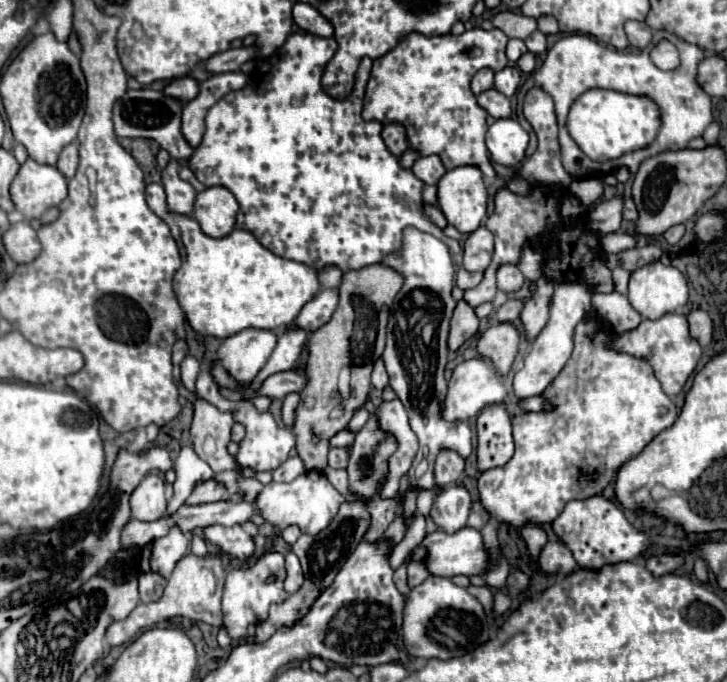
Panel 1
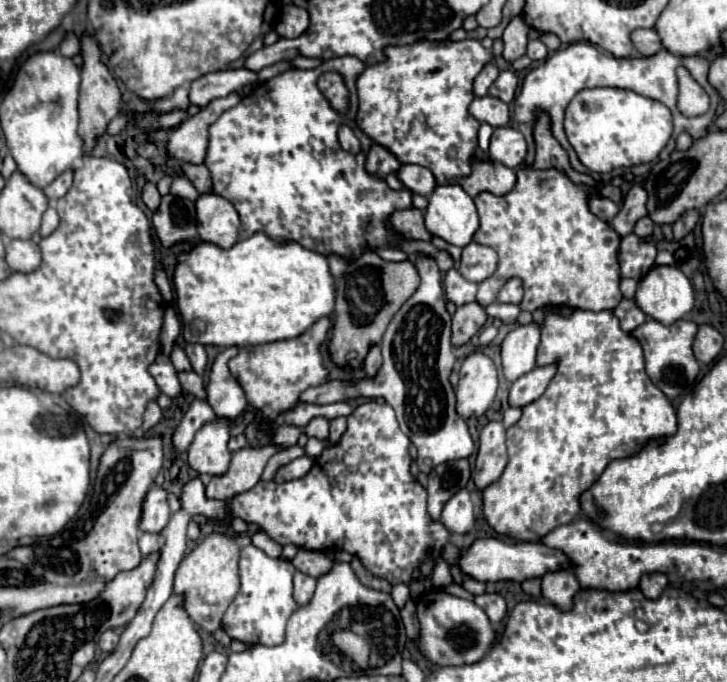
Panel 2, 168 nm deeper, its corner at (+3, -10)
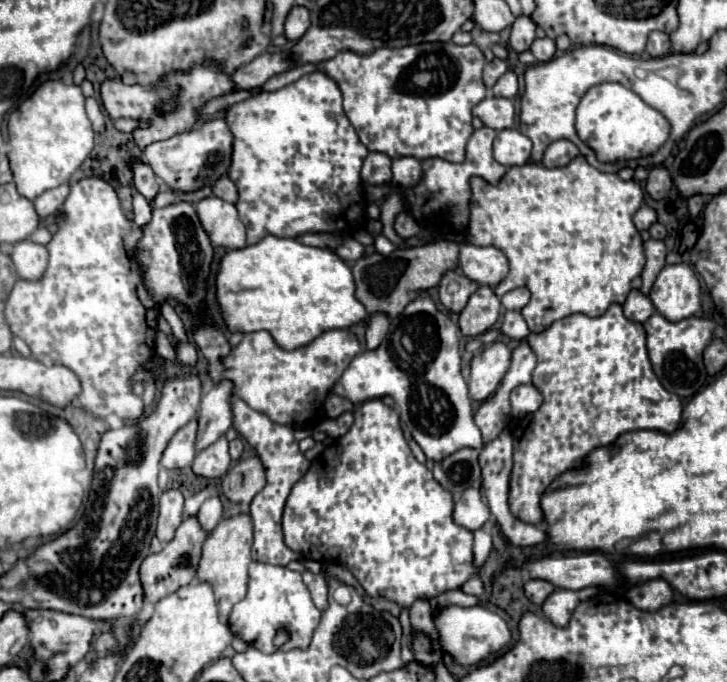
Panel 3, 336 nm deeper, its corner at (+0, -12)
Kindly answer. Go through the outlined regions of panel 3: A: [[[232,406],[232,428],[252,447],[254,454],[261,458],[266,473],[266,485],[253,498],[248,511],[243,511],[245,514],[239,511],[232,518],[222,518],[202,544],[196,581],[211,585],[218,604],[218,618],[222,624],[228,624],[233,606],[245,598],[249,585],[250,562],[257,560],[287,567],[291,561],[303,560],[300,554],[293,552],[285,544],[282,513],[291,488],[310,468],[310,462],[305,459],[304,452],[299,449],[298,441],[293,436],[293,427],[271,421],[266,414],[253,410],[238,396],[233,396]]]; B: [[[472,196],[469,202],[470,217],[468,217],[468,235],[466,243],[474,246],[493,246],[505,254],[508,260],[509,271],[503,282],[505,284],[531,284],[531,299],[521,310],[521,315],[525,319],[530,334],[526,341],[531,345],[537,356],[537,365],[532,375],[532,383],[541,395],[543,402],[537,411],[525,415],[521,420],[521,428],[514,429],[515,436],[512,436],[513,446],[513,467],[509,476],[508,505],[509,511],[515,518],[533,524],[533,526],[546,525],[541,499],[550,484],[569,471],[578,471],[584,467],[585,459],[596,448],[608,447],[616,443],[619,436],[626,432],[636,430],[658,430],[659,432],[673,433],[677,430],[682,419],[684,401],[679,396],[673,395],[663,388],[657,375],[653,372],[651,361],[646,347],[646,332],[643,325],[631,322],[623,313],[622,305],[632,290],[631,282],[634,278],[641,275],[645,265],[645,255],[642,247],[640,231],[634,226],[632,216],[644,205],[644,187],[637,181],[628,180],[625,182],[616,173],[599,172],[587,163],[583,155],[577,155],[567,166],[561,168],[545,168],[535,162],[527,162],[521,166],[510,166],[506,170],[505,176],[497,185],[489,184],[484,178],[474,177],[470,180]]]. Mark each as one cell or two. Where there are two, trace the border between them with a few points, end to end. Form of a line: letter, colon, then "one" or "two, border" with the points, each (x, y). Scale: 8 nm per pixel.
A: two, border (248, 510), (252, 521), (252, 560)
B: two, border (621, 305), (614, 302), (595, 316), (571, 313), (541, 331), (530, 332)

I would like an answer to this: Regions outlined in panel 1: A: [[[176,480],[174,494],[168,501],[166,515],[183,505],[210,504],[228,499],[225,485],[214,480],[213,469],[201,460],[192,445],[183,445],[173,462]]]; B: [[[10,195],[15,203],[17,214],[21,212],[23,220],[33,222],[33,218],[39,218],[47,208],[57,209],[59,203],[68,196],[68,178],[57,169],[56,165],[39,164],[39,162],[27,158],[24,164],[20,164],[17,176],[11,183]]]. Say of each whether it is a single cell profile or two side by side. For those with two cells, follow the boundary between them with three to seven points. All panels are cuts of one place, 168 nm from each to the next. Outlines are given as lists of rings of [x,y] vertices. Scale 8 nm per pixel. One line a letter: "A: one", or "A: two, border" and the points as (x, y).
A: two, border (213, 479), (210, 478), (199, 483), (187, 496), (186, 504)
B: one

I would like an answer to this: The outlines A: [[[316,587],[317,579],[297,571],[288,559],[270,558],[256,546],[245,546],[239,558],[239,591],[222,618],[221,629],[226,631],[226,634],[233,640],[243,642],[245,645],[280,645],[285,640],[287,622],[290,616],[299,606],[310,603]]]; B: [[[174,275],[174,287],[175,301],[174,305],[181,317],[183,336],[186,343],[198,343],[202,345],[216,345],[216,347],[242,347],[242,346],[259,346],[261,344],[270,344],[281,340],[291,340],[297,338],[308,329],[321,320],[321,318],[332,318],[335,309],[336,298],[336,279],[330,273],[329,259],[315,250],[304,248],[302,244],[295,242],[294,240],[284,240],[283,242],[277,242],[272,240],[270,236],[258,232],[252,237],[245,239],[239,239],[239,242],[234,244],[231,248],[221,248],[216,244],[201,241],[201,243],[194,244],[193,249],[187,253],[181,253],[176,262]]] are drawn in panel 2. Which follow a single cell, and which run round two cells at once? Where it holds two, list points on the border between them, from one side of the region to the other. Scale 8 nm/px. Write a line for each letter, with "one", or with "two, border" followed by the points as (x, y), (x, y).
A: two, border (296, 570), (292, 577), (292, 595), (299, 605)
B: one

